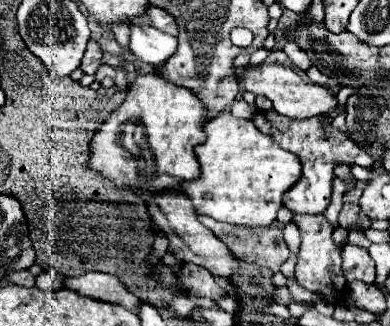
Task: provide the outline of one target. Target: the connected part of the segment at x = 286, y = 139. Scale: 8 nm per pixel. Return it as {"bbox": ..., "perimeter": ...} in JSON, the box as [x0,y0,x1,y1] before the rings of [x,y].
{"bbox":[254,110,372,214],"perimeter":[[[274,110],[268,112],[258,112],[254,116],[254,126],[262,132],[272,136],[284,150],[294,152],[300,162],[302,162],[302,178],[300,182],[284,194],[284,206],[292,214],[322,214],[328,204],[330,204],[330,194],[332,194],[332,178],[334,178],[334,168],[338,162],[344,164],[358,164],[358,166],[372,166],[372,156],[366,154],[364,150],[358,150],[358,146],[348,140],[342,132],[334,130],[332,124],[322,126],[322,118],[310,118],[308,122],[292,122],[290,118],[280,118]]]}

